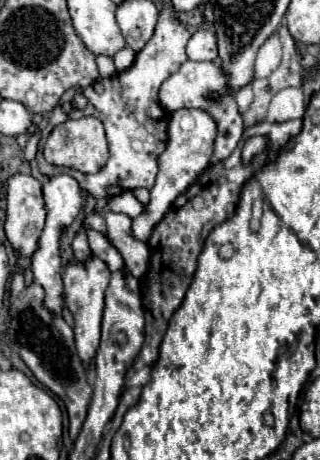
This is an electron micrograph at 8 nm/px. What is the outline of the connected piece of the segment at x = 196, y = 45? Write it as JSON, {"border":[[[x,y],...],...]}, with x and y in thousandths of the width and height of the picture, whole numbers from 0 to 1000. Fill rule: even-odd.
{"border":[[[616,63],[584,93],[597,133],[672,133],[672,76],[647,63]]]}

